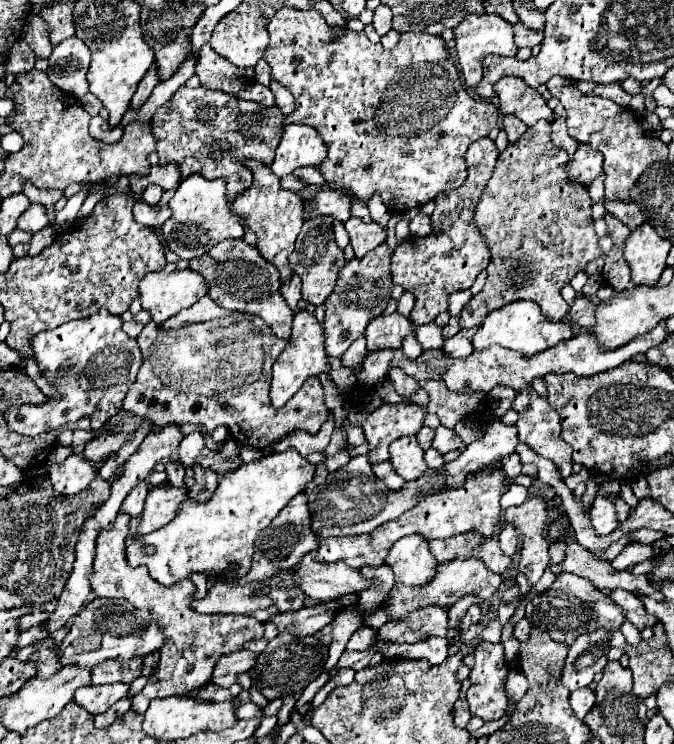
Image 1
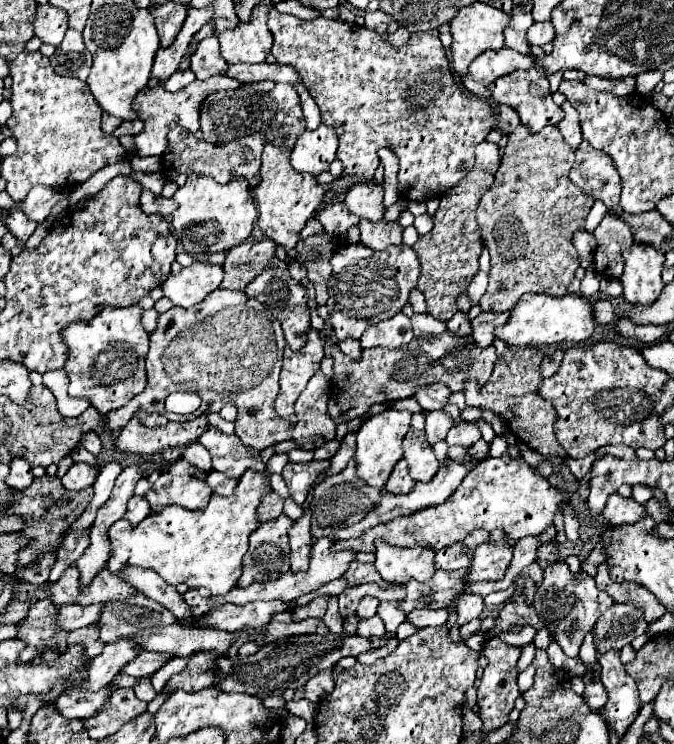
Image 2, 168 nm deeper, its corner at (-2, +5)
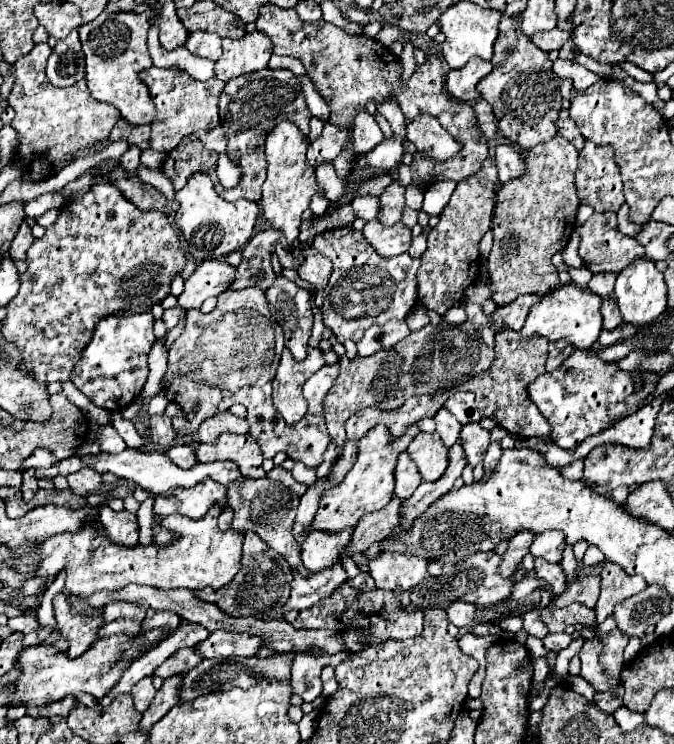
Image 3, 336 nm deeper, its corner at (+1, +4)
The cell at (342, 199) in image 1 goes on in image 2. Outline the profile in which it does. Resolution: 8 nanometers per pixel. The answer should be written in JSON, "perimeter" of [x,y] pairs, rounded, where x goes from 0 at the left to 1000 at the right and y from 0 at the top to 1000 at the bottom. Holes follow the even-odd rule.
{"perimeter":[[[547,243],[547,246],[533,246],[518,254],[512,265],[512,276],[518,284],[524,284],[536,294],[547,294],[553,300],[568,297],[571,289],[571,276],[568,276],[568,251]]]}

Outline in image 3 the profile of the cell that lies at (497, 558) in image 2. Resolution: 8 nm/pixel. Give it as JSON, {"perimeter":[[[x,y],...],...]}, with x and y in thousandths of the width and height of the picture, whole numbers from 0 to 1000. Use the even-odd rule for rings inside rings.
{"perimeter":[[[774,712],[774,715],[766,715],[766,718],[754,726],[754,737],[751,737],[751,742],[745,745],[745,755],[742,755],[742,761],[739,761],[739,769],[742,769],[748,777],[760,774],[760,769],[763,769],[766,761],[769,761],[769,755],[783,745],[786,726],[789,726],[789,723],[792,723],[789,715]]]}

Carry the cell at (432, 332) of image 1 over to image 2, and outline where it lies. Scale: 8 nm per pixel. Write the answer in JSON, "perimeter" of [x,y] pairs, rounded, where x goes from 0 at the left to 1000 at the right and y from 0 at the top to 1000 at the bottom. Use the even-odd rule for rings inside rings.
{"perimeter":[[[678,421],[669,431],[666,431],[666,445],[675,445],[678,450],[696,450],[696,434],[699,429],[693,426],[693,421]]]}

